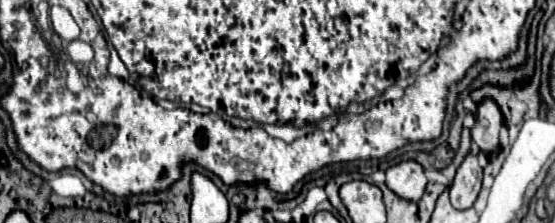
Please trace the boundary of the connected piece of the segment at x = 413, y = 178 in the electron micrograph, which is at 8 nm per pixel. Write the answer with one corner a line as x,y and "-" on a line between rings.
401,162
387,170
387,188
399,198
419,202
427,186
423,168
417,162

